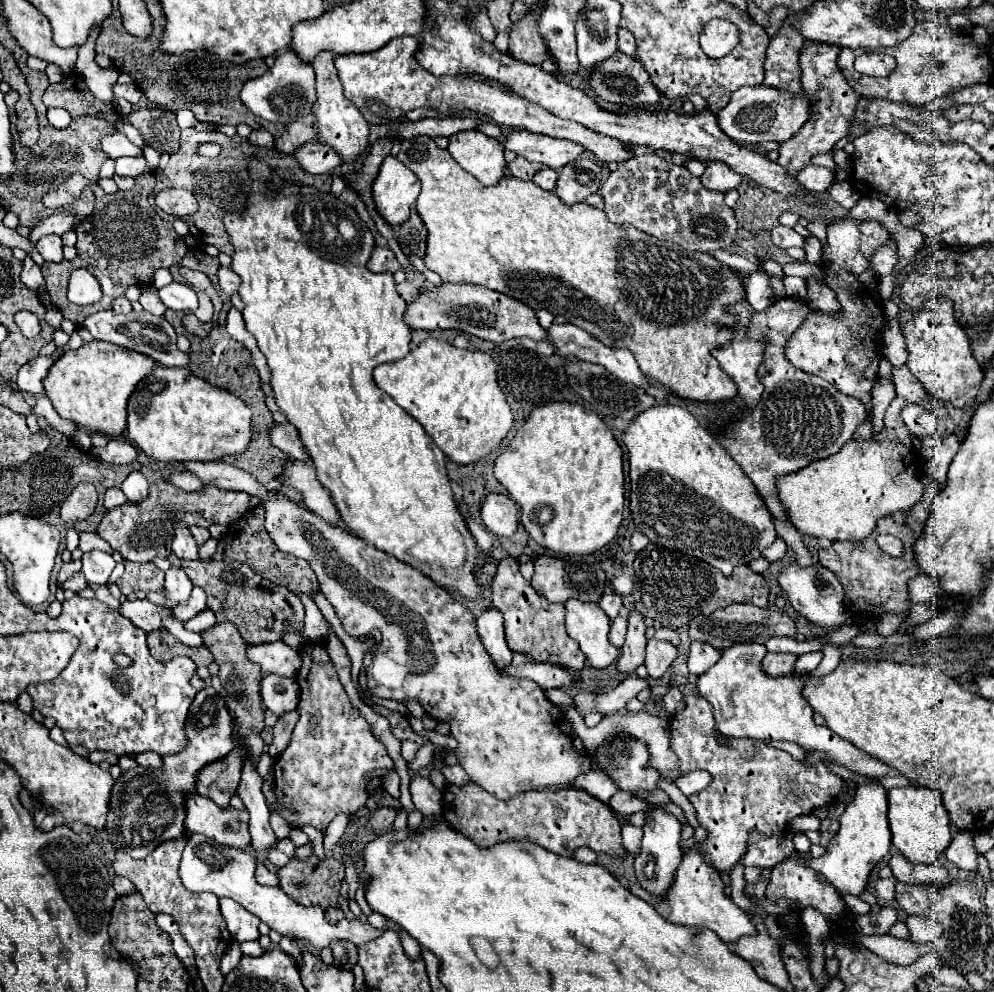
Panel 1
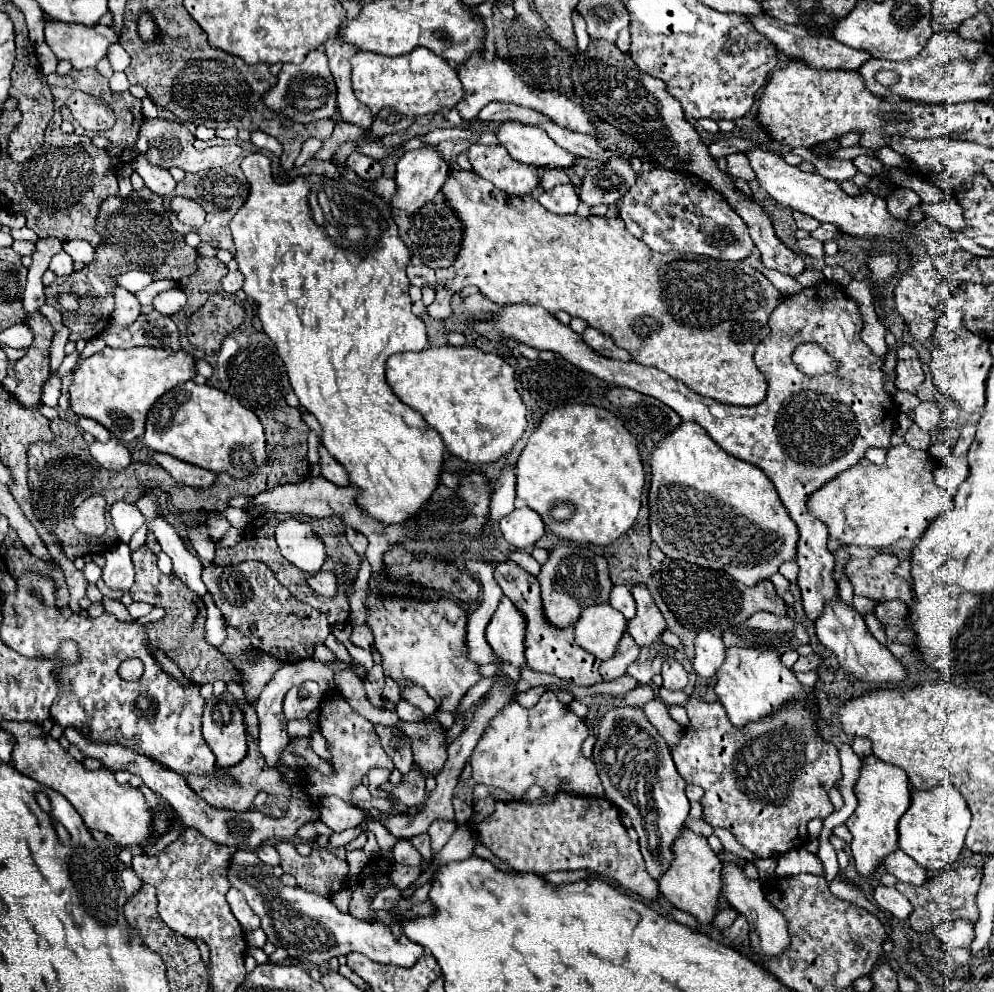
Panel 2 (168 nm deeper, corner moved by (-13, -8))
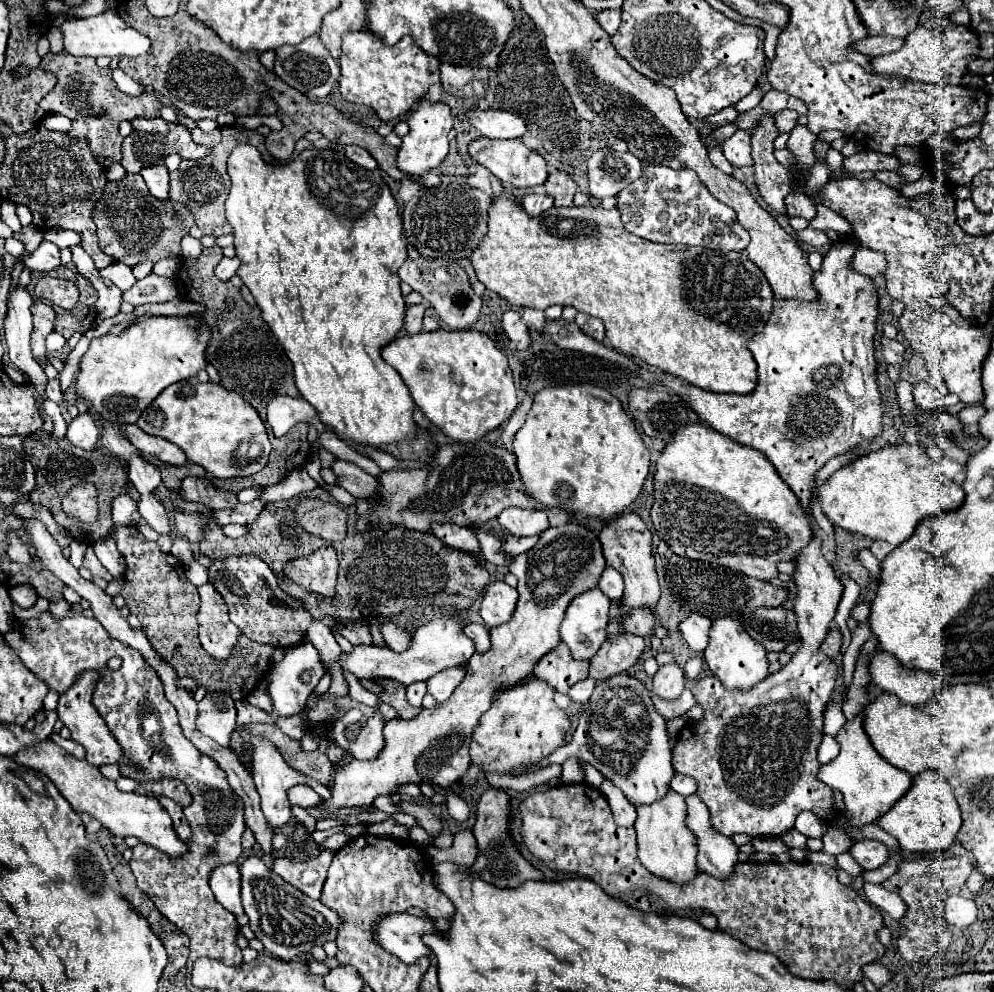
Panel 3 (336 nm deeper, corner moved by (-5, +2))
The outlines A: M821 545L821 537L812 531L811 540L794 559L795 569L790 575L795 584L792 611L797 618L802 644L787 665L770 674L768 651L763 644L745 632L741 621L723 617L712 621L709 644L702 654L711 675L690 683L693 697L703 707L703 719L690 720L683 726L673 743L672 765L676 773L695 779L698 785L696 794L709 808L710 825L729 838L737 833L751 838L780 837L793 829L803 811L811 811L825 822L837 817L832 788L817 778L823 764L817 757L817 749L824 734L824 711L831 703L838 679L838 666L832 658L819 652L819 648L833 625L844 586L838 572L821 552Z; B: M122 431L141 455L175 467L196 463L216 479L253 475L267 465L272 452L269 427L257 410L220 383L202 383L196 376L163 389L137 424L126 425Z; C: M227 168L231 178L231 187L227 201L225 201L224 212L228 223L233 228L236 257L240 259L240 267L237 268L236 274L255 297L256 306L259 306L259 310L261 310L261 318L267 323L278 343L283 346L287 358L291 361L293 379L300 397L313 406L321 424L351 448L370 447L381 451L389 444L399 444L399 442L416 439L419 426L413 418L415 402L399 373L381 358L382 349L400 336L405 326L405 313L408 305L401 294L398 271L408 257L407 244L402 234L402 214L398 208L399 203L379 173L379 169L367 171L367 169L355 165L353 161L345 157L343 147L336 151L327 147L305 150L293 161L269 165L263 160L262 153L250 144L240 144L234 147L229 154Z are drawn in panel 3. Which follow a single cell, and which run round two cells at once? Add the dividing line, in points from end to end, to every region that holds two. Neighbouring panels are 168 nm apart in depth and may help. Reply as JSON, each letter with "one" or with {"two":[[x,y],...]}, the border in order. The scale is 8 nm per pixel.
{"A":{"two":[[711,674],[730,691],[747,691],[759,684],[770,674]]},"B":{"two":[[137,424],[142,431],[176,444],[188,461]]},"C":"one"}

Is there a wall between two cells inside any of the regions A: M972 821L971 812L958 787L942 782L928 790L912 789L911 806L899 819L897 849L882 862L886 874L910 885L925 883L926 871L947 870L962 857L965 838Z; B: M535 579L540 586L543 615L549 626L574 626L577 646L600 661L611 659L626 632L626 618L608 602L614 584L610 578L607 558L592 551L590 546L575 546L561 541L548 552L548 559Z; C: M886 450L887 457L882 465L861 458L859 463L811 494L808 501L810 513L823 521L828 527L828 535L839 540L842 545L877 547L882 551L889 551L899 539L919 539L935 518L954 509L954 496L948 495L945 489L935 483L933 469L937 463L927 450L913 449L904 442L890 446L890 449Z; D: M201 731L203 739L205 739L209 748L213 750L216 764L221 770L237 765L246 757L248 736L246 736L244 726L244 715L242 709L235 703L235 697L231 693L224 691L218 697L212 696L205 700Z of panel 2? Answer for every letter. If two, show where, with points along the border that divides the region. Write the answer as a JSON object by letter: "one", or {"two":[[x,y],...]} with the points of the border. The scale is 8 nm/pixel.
{"A":{"two":[[897,848],[904,851],[926,870]]},"B":{"two":[[607,602],[587,606],[580,613],[574,625]]},"C":"one","D":"one"}

